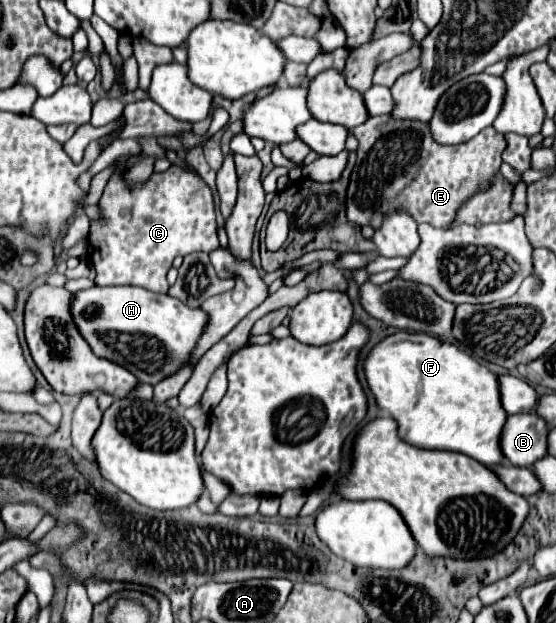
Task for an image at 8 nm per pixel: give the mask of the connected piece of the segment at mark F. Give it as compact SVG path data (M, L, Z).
M395 332L369 350L363 372L377 406L397 420L405 442L463 452L487 468L503 462L499 436L507 414L499 400L497 376L457 346L429 334Z

